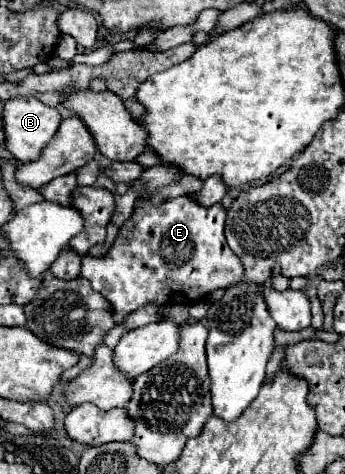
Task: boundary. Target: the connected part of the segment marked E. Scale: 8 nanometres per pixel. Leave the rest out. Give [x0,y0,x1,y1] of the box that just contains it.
[80,196,244,324]

